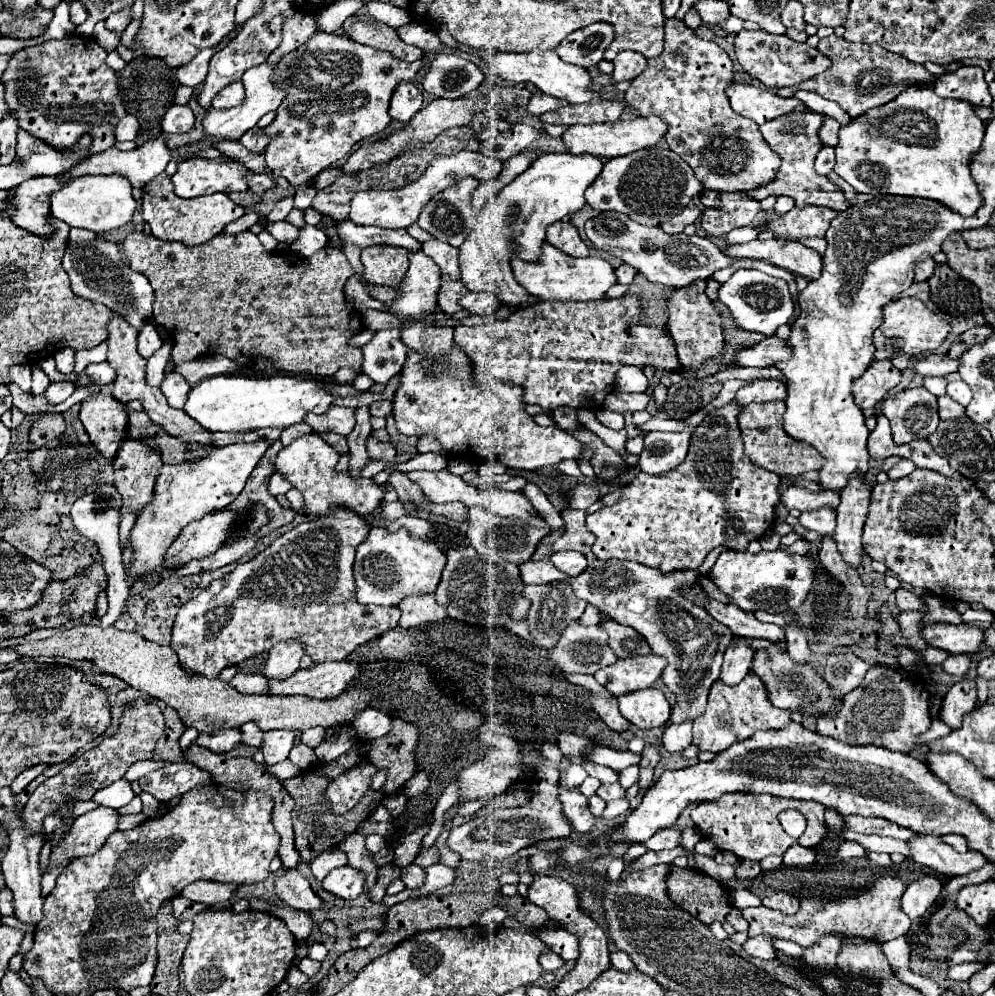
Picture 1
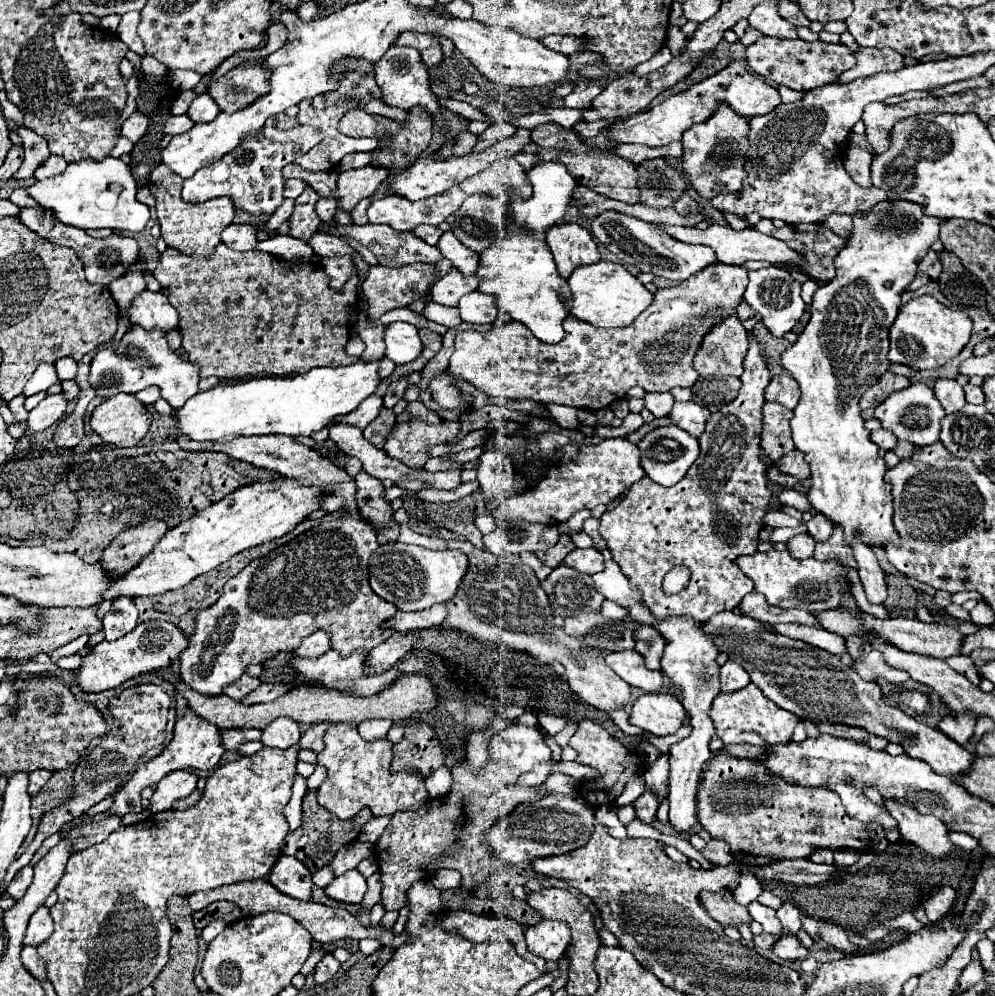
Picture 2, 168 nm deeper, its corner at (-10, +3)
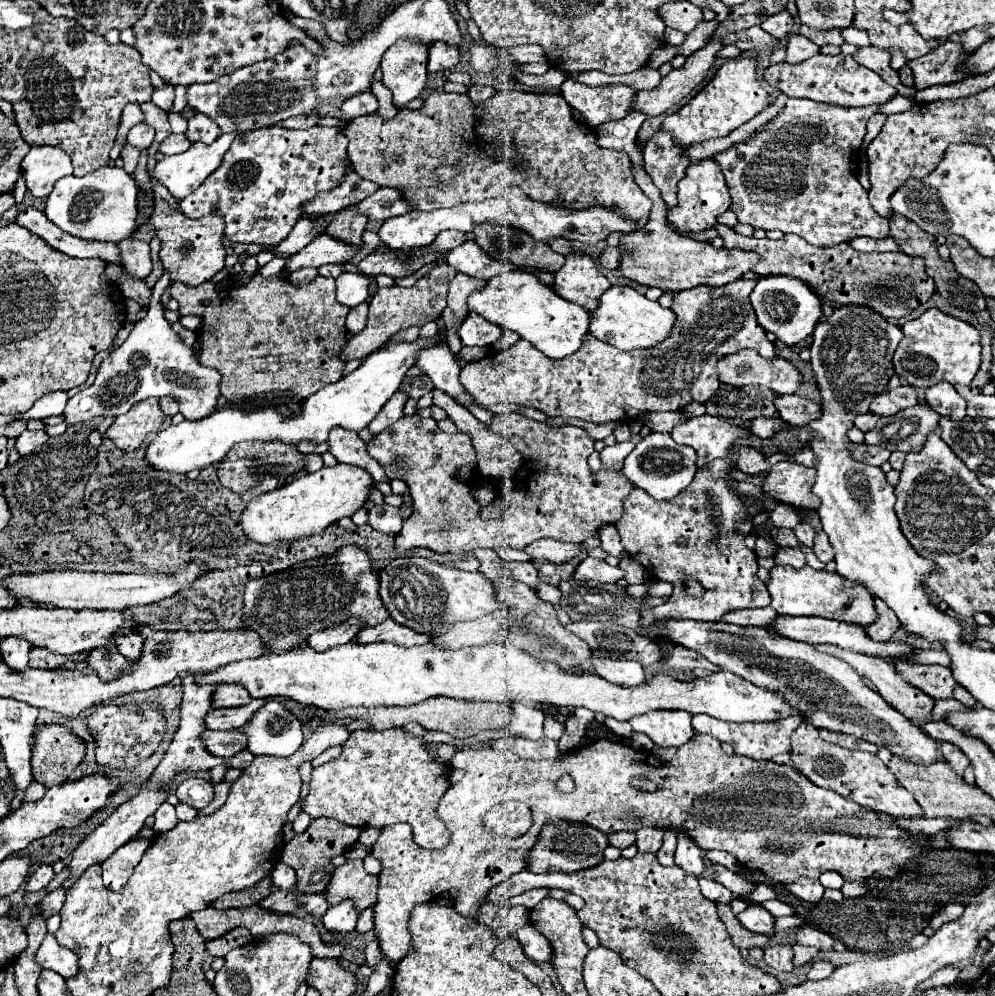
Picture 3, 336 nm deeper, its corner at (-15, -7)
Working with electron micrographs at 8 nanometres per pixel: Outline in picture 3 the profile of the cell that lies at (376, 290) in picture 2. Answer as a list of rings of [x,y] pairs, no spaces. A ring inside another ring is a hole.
[[[439,263],[437,267],[433,267],[427,275],[423,275],[413,287],[385,287],[379,289],[377,295],[371,299],[369,303],[369,319],[367,319],[367,327],[353,335],[347,345],[339,351],[339,359],[343,359],[345,363],[351,359],[361,359],[367,357],[371,353],[375,353],[377,349],[381,349],[395,333],[399,333],[401,329],[407,327],[421,327],[429,321],[437,321],[445,309],[445,301],[447,301],[447,287],[451,283],[451,279],[457,275],[457,269],[453,269],[447,263]]]

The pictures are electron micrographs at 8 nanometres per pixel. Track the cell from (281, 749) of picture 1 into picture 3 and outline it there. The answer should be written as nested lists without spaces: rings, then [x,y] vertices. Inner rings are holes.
[[[267,699],[239,731],[247,735],[247,751],[253,755],[289,757],[303,743],[299,719],[273,699]]]

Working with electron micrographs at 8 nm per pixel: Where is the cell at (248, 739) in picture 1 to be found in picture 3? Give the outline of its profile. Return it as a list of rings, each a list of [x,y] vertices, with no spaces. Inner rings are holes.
[[[231,729],[231,731],[205,731],[203,733],[203,745],[209,749],[209,753],[217,757],[233,757],[235,753],[243,751],[247,747],[245,733]]]

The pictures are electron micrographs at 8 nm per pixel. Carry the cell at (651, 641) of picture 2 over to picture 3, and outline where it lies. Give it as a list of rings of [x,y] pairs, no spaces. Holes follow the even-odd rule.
[[[675,647],[673,653],[665,655],[661,659],[663,665],[671,667],[671,669],[695,669],[695,667],[703,667],[707,671],[713,671],[717,673],[719,667],[717,665],[711,665],[711,661],[707,661],[703,655],[691,651],[691,649],[683,649],[683,647]]]

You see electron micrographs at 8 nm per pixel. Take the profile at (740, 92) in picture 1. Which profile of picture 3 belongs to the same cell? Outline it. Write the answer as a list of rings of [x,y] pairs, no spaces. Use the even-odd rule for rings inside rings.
[[[757,55],[725,61],[717,69],[715,77],[685,107],[681,107],[677,113],[665,119],[661,129],[671,131],[681,147],[729,135],[733,129],[751,121],[757,113],[761,113],[767,107],[769,93],[761,87],[755,75],[757,75]]]

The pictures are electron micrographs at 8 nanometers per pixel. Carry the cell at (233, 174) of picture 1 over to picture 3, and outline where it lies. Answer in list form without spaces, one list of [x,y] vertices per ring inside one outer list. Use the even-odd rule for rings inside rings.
[[[279,125],[267,129],[245,131],[235,137],[231,149],[223,155],[223,161],[215,173],[211,173],[189,197],[179,203],[179,209],[187,217],[203,217],[209,213],[223,215],[225,219],[225,237],[231,237],[233,243],[259,243],[265,247],[275,247],[283,241],[295,223],[303,217],[303,203],[311,201],[315,195],[325,193],[341,185],[347,169],[347,137],[341,129],[335,127],[309,127],[305,131],[285,129]]]

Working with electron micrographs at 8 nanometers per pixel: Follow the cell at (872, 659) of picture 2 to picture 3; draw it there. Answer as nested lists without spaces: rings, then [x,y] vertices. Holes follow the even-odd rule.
[[[899,661],[895,663],[895,669],[899,675],[909,681],[911,685],[925,691],[929,697],[937,699],[951,699],[955,689],[955,679],[951,675],[949,667],[943,665],[919,665],[919,663],[907,663]]]

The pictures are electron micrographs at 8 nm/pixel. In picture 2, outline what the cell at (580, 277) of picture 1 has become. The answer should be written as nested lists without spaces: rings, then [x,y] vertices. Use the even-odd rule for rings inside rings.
[[[598,261],[592,265],[578,265],[572,275],[568,277],[568,287],[572,297],[566,299],[566,307],[572,315],[576,315],[582,321],[592,323],[594,327],[626,327],[626,323],[632,323],[636,315],[640,315],[650,303],[652,303],[652,293],[620,263],[612,261]]]

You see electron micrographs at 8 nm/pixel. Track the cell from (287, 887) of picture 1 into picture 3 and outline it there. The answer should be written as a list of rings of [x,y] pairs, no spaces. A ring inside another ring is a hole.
[[[275,891],[275,893],[271,893],[269,897],[265,897],[261,903],[259,903],[259,907],[263,907],[263,909],[267,909],[267,911],[273,911],[273,913],[295,913],[297,909],[299,909],[299,905],[295,903],[295,895],[293,893],[289,893],[289,891]]]

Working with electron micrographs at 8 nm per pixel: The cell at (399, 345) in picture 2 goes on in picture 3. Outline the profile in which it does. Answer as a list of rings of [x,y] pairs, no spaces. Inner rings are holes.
[[[447,345],[425,349],[417,357],[417,367],[425,369],[425,373],[431,377],[435,389],[441,389],[443,393],[451,395],[459,403],[467,403],[467,409],[481,421],[481,423],[491,423],[491,413],[485,411],[481,405],[473,401],[473,397],[463,389],[459,383],[459,371],[461,365],[455,361]]]

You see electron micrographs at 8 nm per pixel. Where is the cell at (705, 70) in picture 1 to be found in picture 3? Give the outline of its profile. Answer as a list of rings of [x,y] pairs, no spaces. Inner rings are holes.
[[[703,159],[697,165],[689,165],[685,177],[679,181],[677,207],[667,209],[667,223],[671,223],[671,229],[675,233],[691,237],[691,233],[701,233],[705,229],[715,227],[717,217],[725,213],[729,205],[731,205],[731,197],[725,179],[719,171],[719,165],[713,159]]]

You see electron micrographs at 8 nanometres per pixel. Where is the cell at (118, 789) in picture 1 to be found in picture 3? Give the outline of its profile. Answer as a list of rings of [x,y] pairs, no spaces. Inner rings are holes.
[[[161,803],[159,809],[155,811],[153,831],[159,835],[159,833],[163,833],[163,831],[173,829],[177,823],[179,823],[179,819],[177,819],[177,815],[175,815],[175,807],[169,805],[169,803]]]

